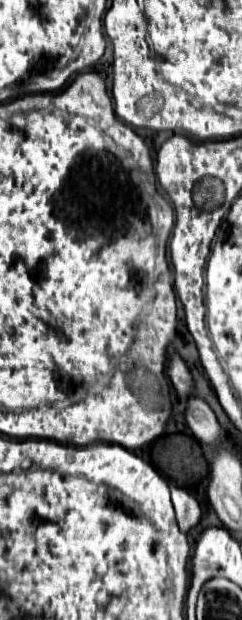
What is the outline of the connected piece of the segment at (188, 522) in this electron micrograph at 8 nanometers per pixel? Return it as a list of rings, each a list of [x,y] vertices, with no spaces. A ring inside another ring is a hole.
[[[171,485],[171,499],[173,499],[175,513],[177,513],[179,529],[183,533],[187,533],[189,529],[193,529],[199,523],[199,519],[201,519],[201,507],[195,501],[195,497],[191,497],[185,489],[181,489],[177,485]]]

